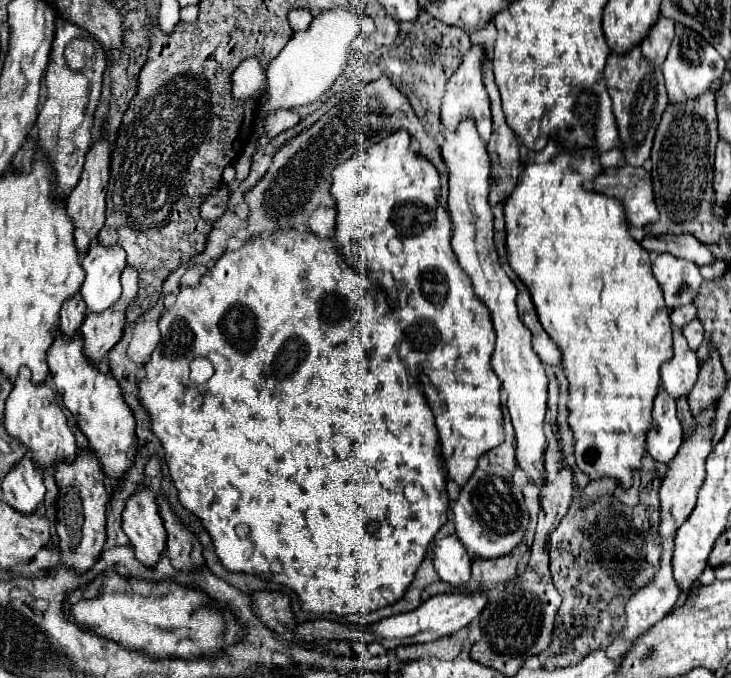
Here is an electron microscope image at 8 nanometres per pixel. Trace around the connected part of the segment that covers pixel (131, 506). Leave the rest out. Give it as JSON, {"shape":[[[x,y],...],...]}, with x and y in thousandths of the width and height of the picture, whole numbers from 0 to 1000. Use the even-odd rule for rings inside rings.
{"shape":[[[194,717],[178,732],[178,737],[172,737],[167,782],[178,794],[186,823],[200,835],[211,835],[219,817],[227,811],[227,782],[216,758],[213,729],[208,720]]]}

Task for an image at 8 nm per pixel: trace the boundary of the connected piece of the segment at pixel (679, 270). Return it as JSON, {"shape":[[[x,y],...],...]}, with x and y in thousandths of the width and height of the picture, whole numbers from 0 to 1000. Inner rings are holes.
{"shape":[[[908,372],[900,375],[900,381],[892,389],[892,398],[908,428],[914,457],[949,445],[960,419],[958,395],[949,386]]]}

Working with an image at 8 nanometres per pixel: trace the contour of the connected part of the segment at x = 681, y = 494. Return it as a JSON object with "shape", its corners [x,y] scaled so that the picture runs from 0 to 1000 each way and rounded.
{"shape":[[[974,605],[952,614],[952,625],[955,625],[952,637],[936,649],[936,655],[930,658],[927,670],[917,681],[917,690],[906,708],[906,717],[903,717],[903,776],[900,776],[903,802],[908,802],[914,794],[922,794],[925,782],[938,770],[938,764],[947,758],[947,752],[952,746],[952,729],[955,729],[955,723],[963,711],[963,702],[966,702],[966,690],[963,690],[966,676],[974,667],[974,637],[969,628],[974,614],[977,614]]]}

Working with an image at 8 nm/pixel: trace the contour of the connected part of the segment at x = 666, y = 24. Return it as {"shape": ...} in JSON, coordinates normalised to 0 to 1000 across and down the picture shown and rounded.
{"shape":[[[903,21],[900,29],[895,32],[895,38],[889,41],[889,50],[881,56],[881,62],[876,68],[878,80],[884,80],[884,86],[889,86],[889,91],[903,97],[914,80],[919,56],[922,56],[922,29]]]}

